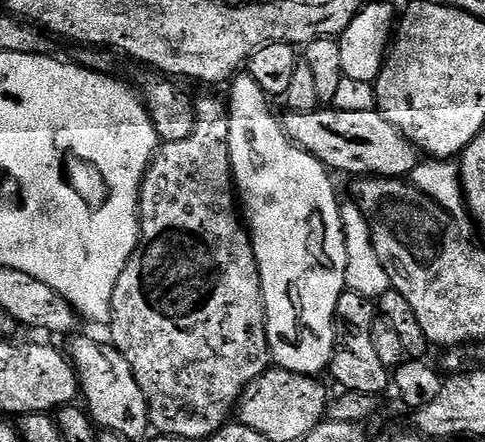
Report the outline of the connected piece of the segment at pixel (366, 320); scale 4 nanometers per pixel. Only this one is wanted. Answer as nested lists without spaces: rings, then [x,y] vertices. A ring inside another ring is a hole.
[[[345,291],[336,302],[334,322],[336,335],[334,338],[334,356],[330,360],[329,375],[334,375],[334,380],[339,389],[348,392],[373,392],[382,394],[382,391],[392,384],[391,369],[380,362],[376,350],[372,346],[370,325],[376,319],[376,304],[371,297],[361,296],[352,291]]]

